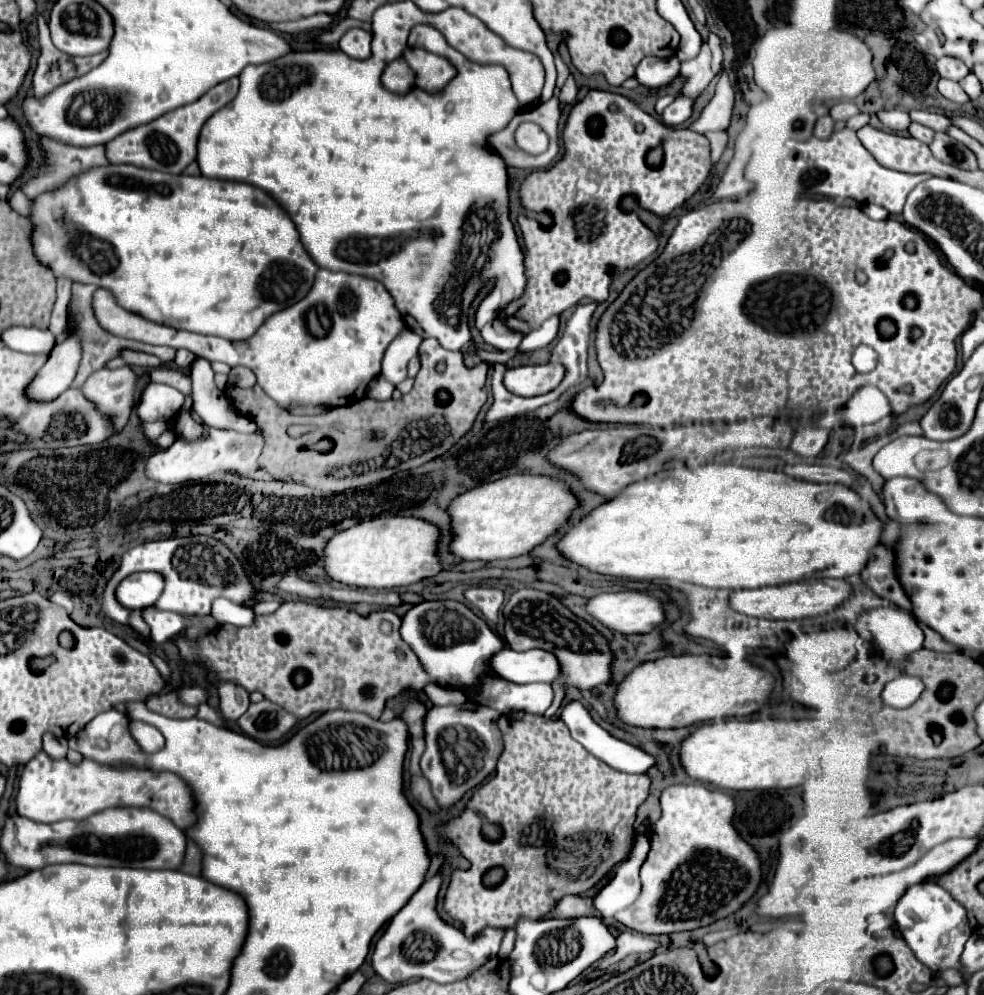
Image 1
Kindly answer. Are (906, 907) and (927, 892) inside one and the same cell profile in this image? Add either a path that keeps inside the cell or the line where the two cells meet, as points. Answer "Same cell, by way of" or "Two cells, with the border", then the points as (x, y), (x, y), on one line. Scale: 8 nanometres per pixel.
Same cell, by way of (916, 902)

